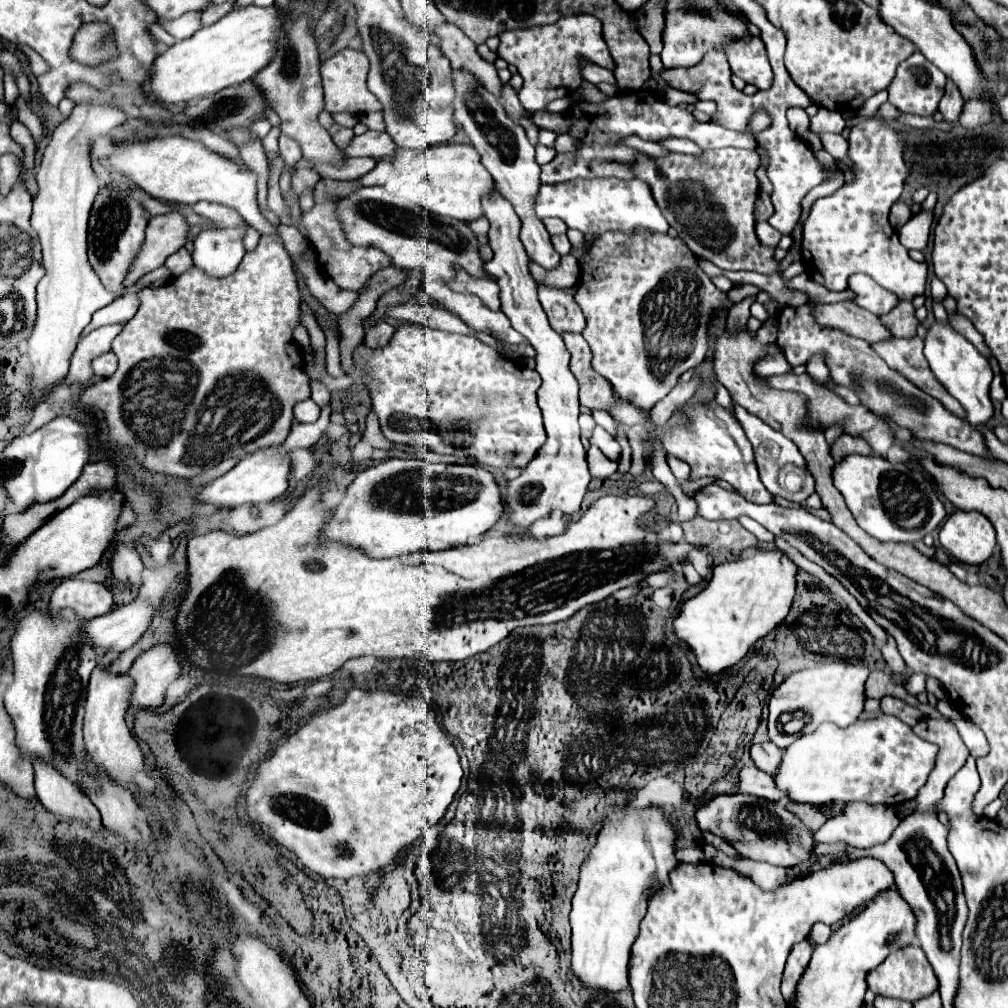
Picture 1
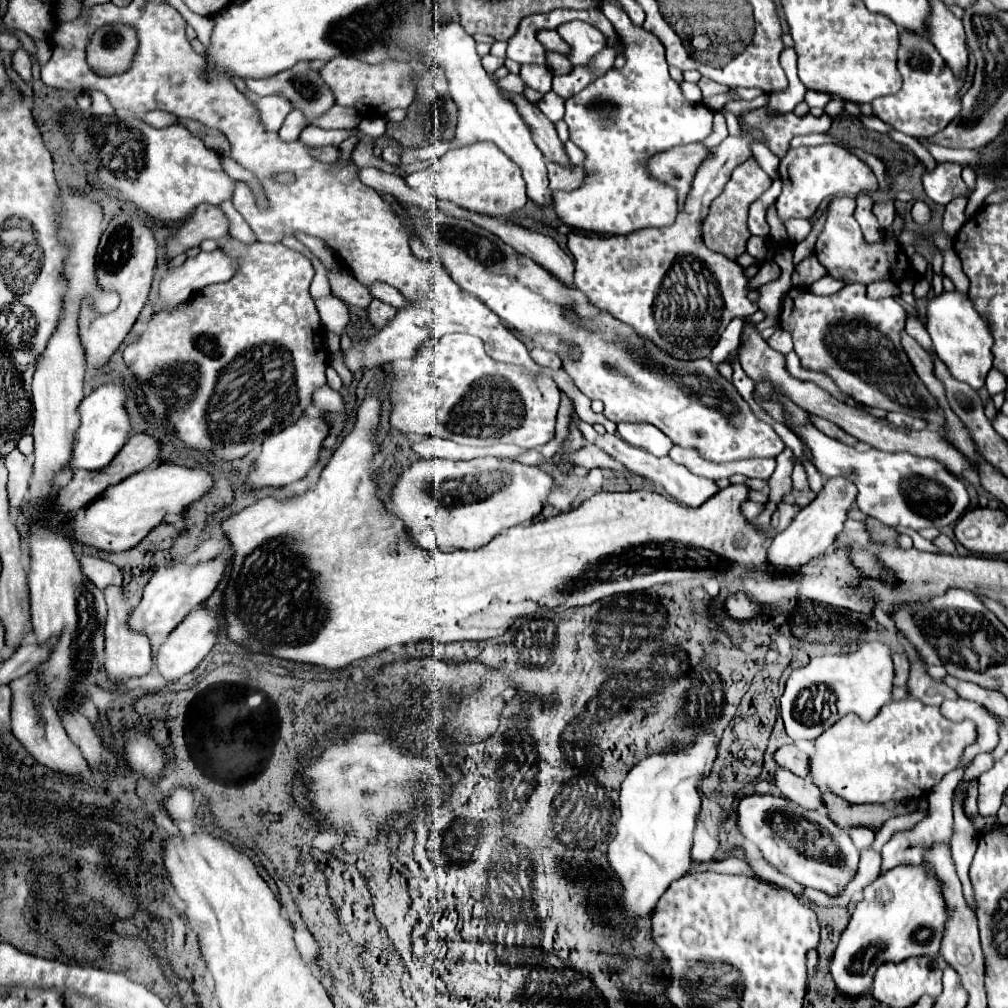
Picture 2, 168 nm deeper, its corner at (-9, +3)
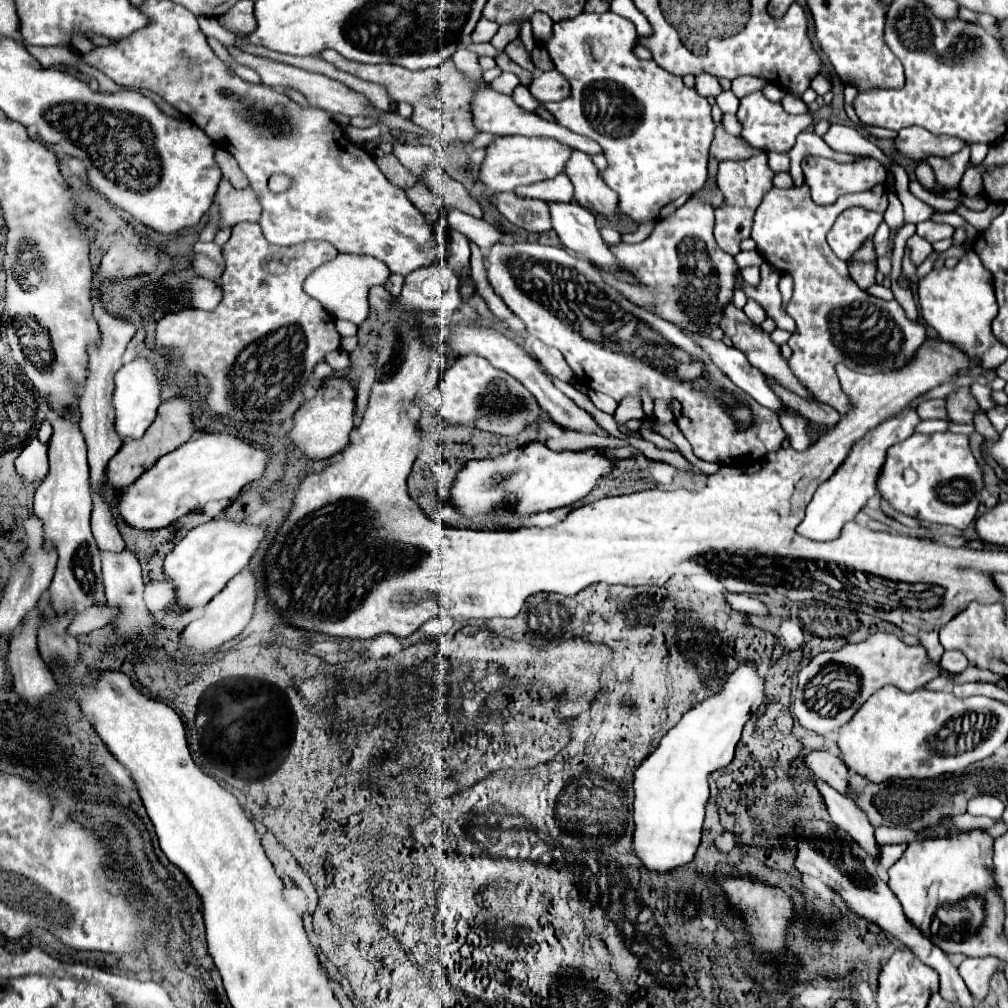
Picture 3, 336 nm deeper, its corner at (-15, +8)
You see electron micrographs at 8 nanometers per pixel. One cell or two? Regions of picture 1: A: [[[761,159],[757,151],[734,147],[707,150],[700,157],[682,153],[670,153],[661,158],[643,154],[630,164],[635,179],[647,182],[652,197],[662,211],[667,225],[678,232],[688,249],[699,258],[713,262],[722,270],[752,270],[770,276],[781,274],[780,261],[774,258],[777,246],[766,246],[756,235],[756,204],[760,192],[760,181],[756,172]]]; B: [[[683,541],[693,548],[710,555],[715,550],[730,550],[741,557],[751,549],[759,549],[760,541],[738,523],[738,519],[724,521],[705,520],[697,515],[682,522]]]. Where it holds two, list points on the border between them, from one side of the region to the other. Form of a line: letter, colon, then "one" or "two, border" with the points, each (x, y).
A: one
B: one

